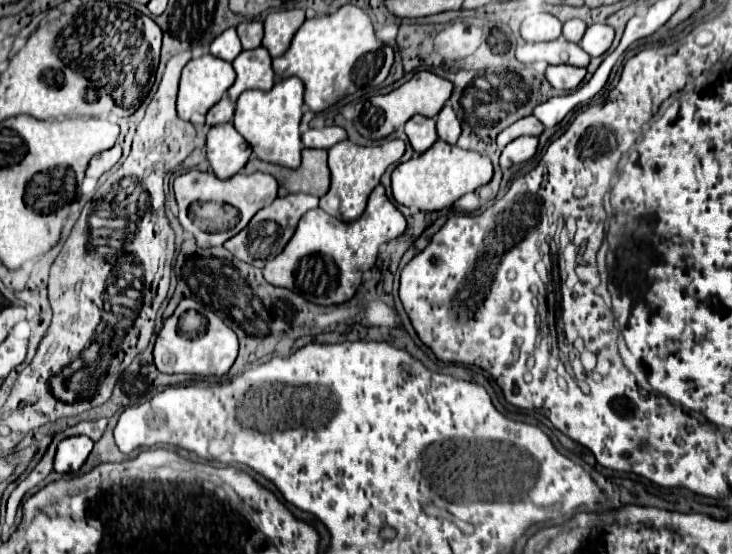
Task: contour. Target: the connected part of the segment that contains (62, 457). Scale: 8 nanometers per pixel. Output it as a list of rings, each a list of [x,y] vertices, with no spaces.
[[[74,436],[74,438],[66,438],[58,444],[58,452],[56,452],[56,460],[54,460],[54,470],[58,474],[66,474],[66,472],[78,472],[82,468],[82,464],[86,462],[90,450],[92,450],[92,440],[88,436]]]

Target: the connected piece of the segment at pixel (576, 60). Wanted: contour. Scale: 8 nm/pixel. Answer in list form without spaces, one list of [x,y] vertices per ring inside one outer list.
[[[562,36],[552,42],[522,44],[516,48],[516,58],[524,64],[544,60],[548,64],[570,64],[570,66],[588,66],[590,56],[574,42],[564,40]]]

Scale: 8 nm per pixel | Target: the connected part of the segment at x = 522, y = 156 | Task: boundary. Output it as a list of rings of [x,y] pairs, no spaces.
[[[520,136],[512,140],[500,154],[500,168],[506,170],[514,164],[526,162],[536,154],[538,148],[538,136]]]

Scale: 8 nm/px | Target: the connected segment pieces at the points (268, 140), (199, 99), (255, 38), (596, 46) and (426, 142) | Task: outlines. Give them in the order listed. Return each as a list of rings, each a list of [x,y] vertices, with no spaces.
[[[286,78],[274,84],[272,90],[246,90],[238,102],[232,124],[250,144],[254,154],[270,164],[280,164],[288,168],[300,166],[300,118],[302,118],[302,104],[304,104],[304,84],[298,78]]]
[[[212,54],[190,60],[182,70],[178,92],[178,116],[190,120],[194,112],[206,114],[234,84],[236,72],[230,62]]]
[[[242,22],[238,24],[238,36],[244,50],[258,48],[262,44],[262,22]]]
[[[592,24],[586,28],[584,38],[578,42],[590,56],[602,56],[614,40],[614,28],[608,24]]]
[[[420,114],[412,116],[406,122],[406,136],[414,148],[414,156],[420,156],[426,152],[436,140],[436,120],[434,118],[424,118]]]

